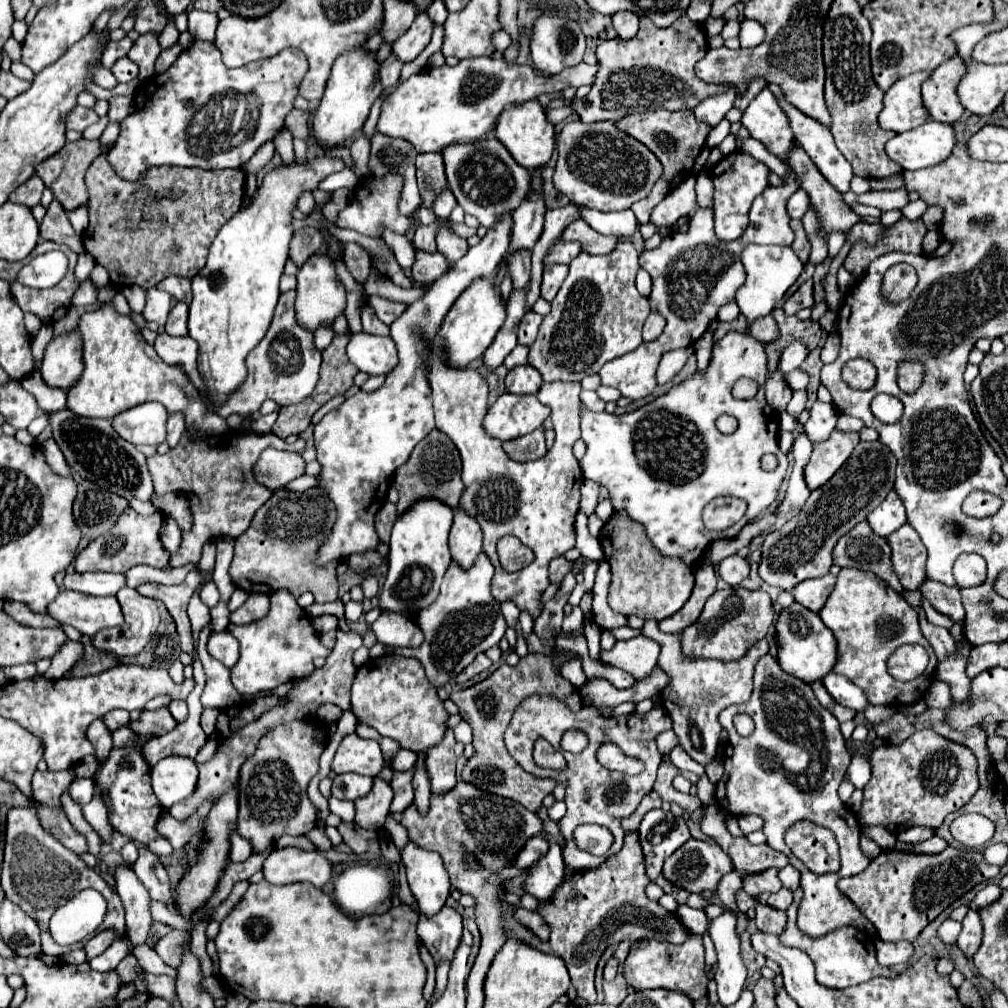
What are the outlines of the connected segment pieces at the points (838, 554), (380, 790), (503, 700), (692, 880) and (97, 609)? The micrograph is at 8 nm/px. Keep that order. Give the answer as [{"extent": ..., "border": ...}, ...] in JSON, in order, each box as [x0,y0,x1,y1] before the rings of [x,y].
[{"extent":[833,522,903,592],"border":[[[867,522],[857,524],[839,540],[839,544],[833,550],[833,564],[839,568],[871,570],[893,590],[903,592],[903,586],[897,582],[897,576],[893,574],[887,540],[877,538],[877,534],[869,532]]]},{"extent":[355,778,393,830],"border":[[[375,778],[371,794],[355,802],[355,824],[361,826],[363,830],[383,828],[385,818],[389,814],[391,798],[393,798],[391,786],[385,780]]]},{"extent":[451,652,581,812],"border":[[[537,652],[521,658],[521,662],[517,666],[509,666],[509,664],[499,666],[489,678],[485,678],[479,684],[473,684],[465,690],[451,692],[451,700],[459,706],[461,718],[465,718],[473,728],[475,754],[469,758],[469,762],[463,770],[463,780],[473,782],[481,790],[511,798],[533,812],[537,812],[543,806],[543,798],[553,792],[555,780],[553,778],[535,778],[533,774],[525,772],[515,762],[515,758],[509,756],[509,752],[503,744],[503,732],[509,724],[509,718],[511,718],[515,706],[523,698],[527,698],[529,694],[535,694],[535,692],[537,694],[553,694],[561,700],[567,700],[571,710],[575,710],[575,712],[581,710],[579,690],[557,672],[557,668],[553,666],[553,660],[547,654],[537,654]]]},{"extent":[663,840,733,892],"border":[[[687,840],[681,850],[665,860],[663,874],[669,882],[687,892],[715,892],[721,876],[733,870],[729,856],[715,844],[703,840]]]},{"extent":[49,590,123,636],"border":[[[61,590],[49,604],[49,614],[61,624],[71,624],[87,636],[123,622],[121,606],[115,596],[89,596],[69,590]]]}]

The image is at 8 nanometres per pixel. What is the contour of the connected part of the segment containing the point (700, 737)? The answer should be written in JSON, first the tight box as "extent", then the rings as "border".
{"extent":[641,620,769,766],"border":[[[645,620],[641,634],[655,640],[661,646],[659,666],[669,674],[671,682],[661,694],[661,704],[673,720],[673,730],[681,740],[681,748],[697,760],[701,766],[707,766],[717,752],[719,744],[719,710],[731,704],[745,704],[753,692],[753,674],[755,664],[761,656],[769,652],[769,642],[763,638],[757,642],[747,658],[741,662],[717,662],[717,660],[689,660],[681,654],[677,634],[661,634],[657,620]]]}

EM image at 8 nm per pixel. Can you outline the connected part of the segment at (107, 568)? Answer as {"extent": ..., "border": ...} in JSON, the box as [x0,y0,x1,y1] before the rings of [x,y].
{"extent":[75,508,169,572],"border":[[[127,508],[119,514],[113,528],[99,538],[95,538],[85,550],[79,552],[75,558],[75,570],[77,572],[125,572],[131,566],[137,564],[149,564],[155,568],[167,568],[169,566],[169,552],[161,544],[159,532],[163,526],[163,512],[157,510],[155,514],[141,516],[135,510]]]}

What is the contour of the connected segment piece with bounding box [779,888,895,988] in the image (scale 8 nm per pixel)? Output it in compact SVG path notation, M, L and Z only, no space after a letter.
M801 888L797 890L797 894L793 894L793 904L787 908L787 928L785 932L779 936L781 942L785 942L785 946L793 946L799 950L805 950L805 954L809 954L809 958L815 964L817 970L817 982L821 982L823 986L831 988L847 988L847 986L855 986L861 982L869 982L875 976L895 976L889 968L879 966L877 958L875 958L875 942L869 934L847 926L841 930L835 930L833 934L827 934L825 938L805 938L805 934L801 934L801 930L797 930L797 906L801 902Z

